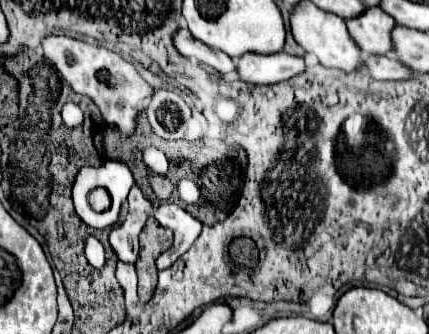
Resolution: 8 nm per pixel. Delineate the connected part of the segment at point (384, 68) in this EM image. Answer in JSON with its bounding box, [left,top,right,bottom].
[365,55,413,81]

